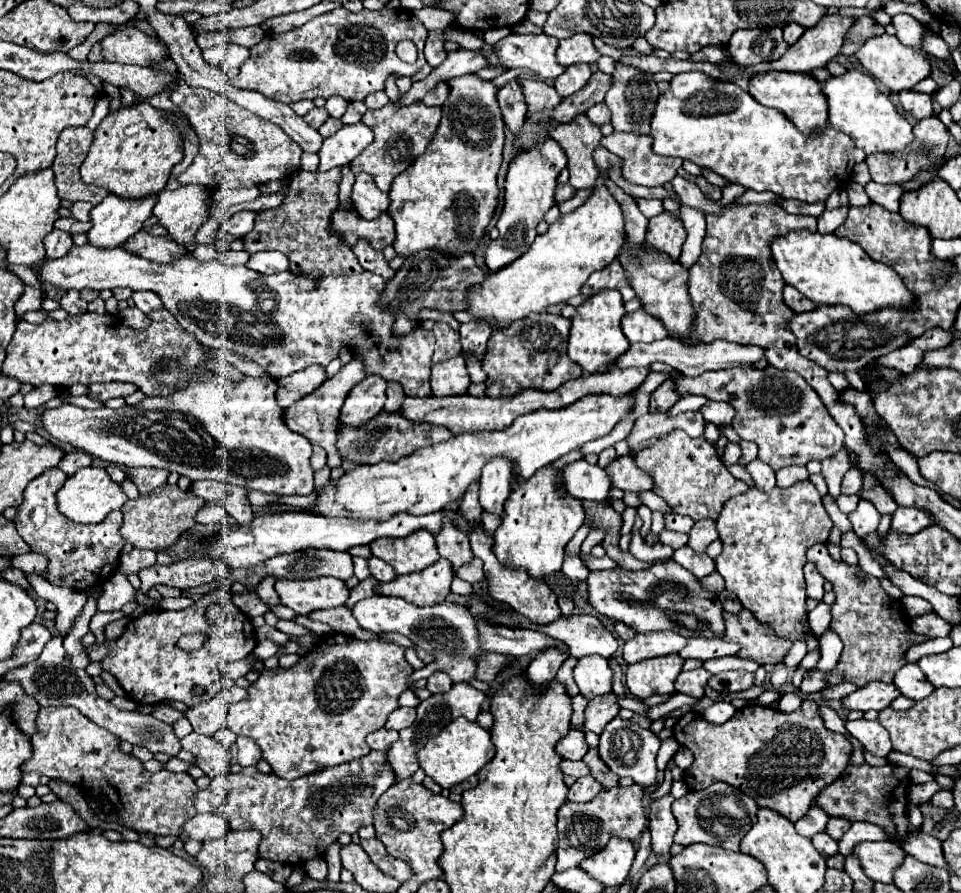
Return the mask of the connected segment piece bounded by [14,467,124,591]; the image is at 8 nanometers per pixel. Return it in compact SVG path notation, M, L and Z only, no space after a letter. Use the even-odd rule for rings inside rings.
M52 467L32 479L24 491L24 501L16 513L16 529L22 539L32 547L32 551L44 553L50 559L46 569L46 579L54 585L72 587L80 591L88 591L92 587L100 587L116 569L120 549L124 547L124 539L118 529L122 525L122 511L110 513L102 523L96 525L80 525L68 521L56 507L56 491L62 487L66 473L58 467Z

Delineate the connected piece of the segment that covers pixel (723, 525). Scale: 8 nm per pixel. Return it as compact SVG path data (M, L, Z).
M798 481L790 487L775 487L768 493L762 493L756 487L745 493L732 497L724 503L724 509L716 521L720 539L724 543L722 553L716 559L716 571L724 577L726 589L732 591L740 603L754 611L756 617L764 623L770 623L774 631L788 639L804 637L806 627L800 621L806 617L806 585L804 585L804 565L806 565L806 549L814 543L826 543L832 521L822 505L822 497L812 485L812 481Z

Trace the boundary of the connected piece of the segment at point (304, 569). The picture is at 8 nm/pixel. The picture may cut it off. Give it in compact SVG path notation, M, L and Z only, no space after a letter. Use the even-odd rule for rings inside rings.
M304 549L284 557L272 557L264 567L266 573L276 579L312 579L318 575L330 575L346 581L352 577L350 553L330 549Z

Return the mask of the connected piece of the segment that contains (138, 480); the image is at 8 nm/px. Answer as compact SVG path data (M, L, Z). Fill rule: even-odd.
M140 467L140 469L128 469L128 477L134 481L140 493L150 493L152 489L166 483L168 471L164 469L152 469L152 467Z

